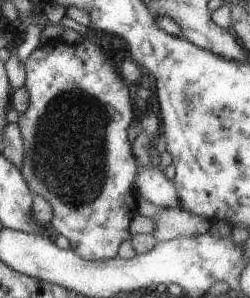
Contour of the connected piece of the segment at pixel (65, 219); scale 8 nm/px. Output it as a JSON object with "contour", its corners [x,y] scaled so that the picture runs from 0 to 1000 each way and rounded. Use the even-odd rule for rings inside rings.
{"contour":[[[208,131],[164,148],[144,168],[132,168],[100,201],[100,292],[116,315],[116,359],[104,376],[84,383],[72,409],[92,480],[100,490],[96,537],[84,581],[96,587],[104,611],[136,654],[176,661],[212,698],[212,728],[200,742],[196,765],[220,789],[264,792],[284,815],[284,836],[348,876],[416,876],[448,869],[476,852],[480,822],[524,799],[516,779],[516,752],[524,732],[548,718],[548,668],[536,601],[548,587],[548,544],[524,500],[520,463],[512,463],[512,419],[528,403],[548,396],[548,369],[520,342],[520,315],[512,312],[516,285],[492,265],[492,255],[464,235],[464,221],[448,215],[448,201],[432,201],[432,188],[408,174],[408,164],[372,138],[336,131],[316,144],[276,151],[248,134]]]}

